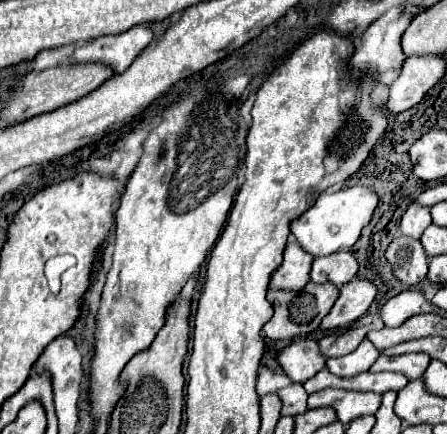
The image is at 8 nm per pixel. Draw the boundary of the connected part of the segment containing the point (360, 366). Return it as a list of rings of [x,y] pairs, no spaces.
[[[366,338],[362,340],[362,344],[346,354],[346,356],[338,356],[338,358],[328,358],[326,360],[326,368],[338,376],[354,376],[354,374],[360,374],[360,372],[366,372],[374,360],[380,356],[380,352],[374,348],[374,344]]]

